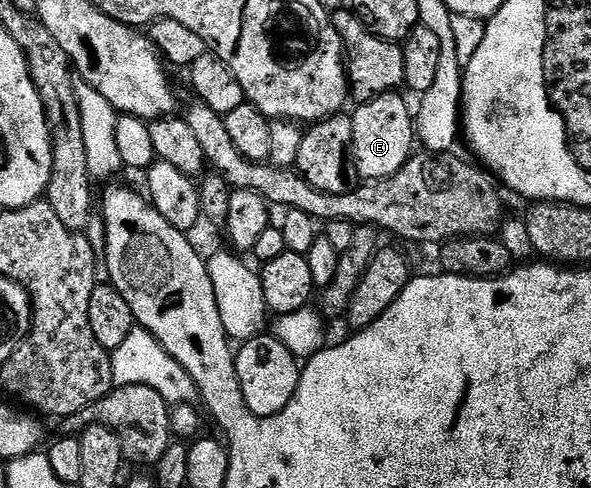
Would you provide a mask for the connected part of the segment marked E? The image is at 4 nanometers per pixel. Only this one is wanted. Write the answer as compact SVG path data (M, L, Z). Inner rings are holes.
M389 89L385 95L377 95L374 99L369 99L357 112L352 112L353 120L353 149L351 152L351 163L355 168L356 174L365 181L376 181L386 179L395 173L399 173L399 169L403 169L403 165L414 154L415 151L415 115L409 111L409 103L401 95L396 95L396 90Z

